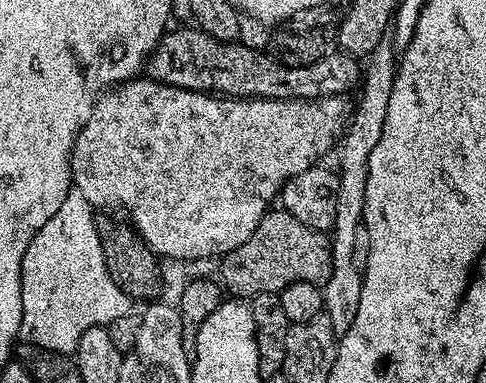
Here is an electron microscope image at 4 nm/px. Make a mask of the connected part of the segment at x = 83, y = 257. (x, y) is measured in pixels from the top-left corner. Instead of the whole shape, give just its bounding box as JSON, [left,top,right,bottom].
[19,187,132,354]

